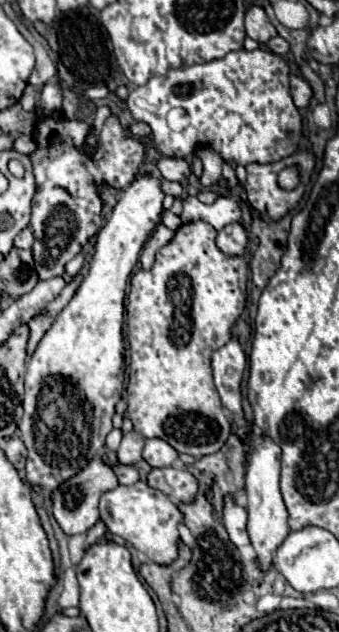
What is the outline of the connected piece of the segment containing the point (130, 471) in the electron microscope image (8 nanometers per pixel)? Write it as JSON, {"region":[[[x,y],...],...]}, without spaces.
{"region":[[[111,465],[111,467],[121,485],[133,485],[139,481],[139,473],[135,467],[131,467],[131,465]]]}

